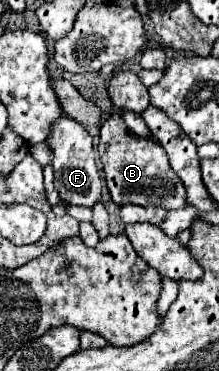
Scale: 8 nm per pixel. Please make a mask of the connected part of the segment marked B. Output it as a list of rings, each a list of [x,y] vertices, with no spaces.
[[[118,113],[110,115],[110,119],[102,123],[98,153],[104,165],[110,195],[116,205],[152,205],[166,211],[186,207],[186,189],[182,187],[178,175],[174,175],[174,169],[170,167],[162,145],[154,139],[138,139],[134,133],[128,131]]]

